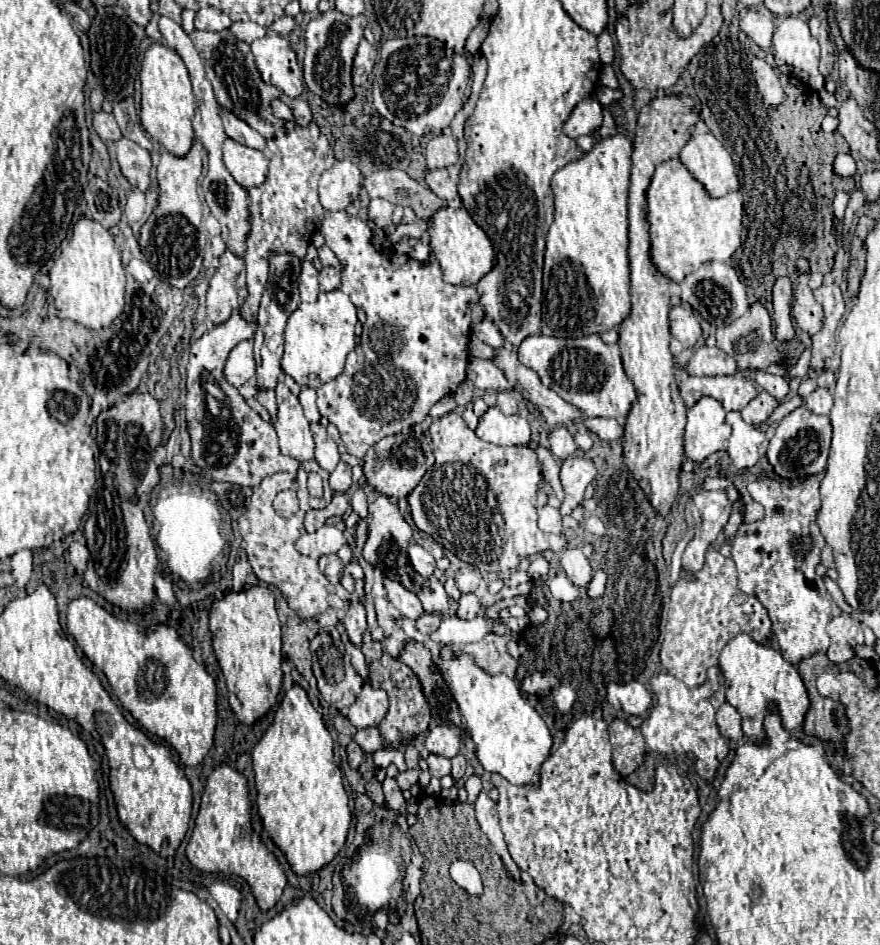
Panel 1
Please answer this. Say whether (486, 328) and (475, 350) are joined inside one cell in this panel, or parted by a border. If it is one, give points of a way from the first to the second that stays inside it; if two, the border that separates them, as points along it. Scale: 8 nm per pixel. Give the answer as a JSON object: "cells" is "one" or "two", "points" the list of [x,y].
{"cells":"two","points":[[472,335],[475,335],[479,340],[481,340],[482,343],[488,344],[491,348],[494,349]]}

